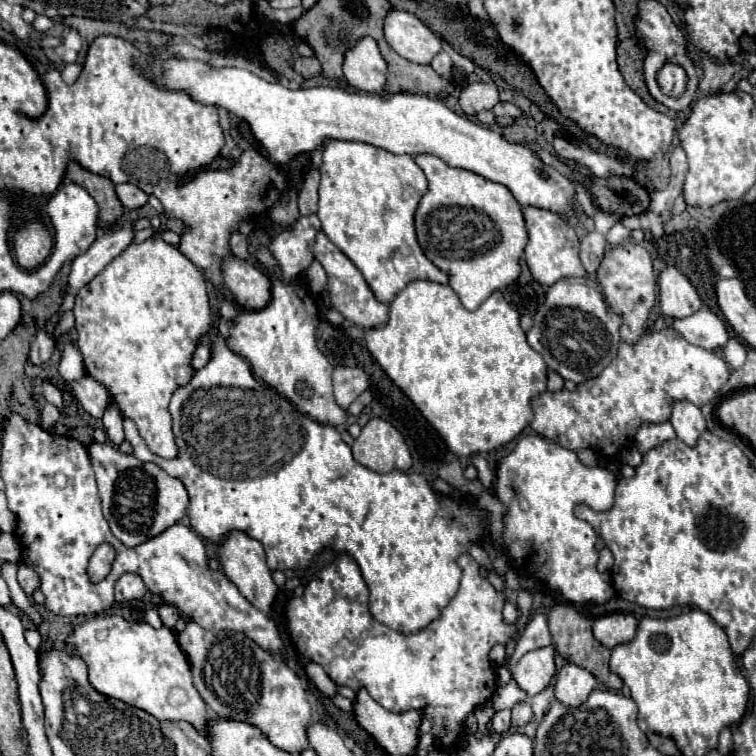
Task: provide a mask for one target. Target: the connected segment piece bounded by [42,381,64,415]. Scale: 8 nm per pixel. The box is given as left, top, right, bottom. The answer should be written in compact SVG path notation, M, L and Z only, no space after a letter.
M44 381L44 383L42 383L42 395L44 395L44 399L46 399L48 403L52 403L54 407L58 407L58 411L64 415L64 401L62 401L62 393L60 393L54 385L50 385L48 381Z

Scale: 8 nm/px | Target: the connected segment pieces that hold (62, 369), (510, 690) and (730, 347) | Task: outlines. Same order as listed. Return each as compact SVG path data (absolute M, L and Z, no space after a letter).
M66 343L62 357L58 361L58 373L66 379L66 381L78 381L84 375L84 363L82 363L82 355L76 347L76 343Z
M512 681L512 683L508 683L496 691L496 695L492 697L492 707L496 711L512 709L516 703L522 703L526 699L528 699L526 693L522 693L522 689L518 689L518 685L514 685L514 681Z
M730 339L730 341L728 341L728 345L722 349L722 355L724 355L726 363L728 363L730 367L734 367L734 369L742 367L744 361L746 361L746 349L744 349L744 345L738 343L736 339Z

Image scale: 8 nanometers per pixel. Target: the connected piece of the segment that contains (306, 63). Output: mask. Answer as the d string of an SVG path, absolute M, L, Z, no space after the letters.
M296 57L292 63L292 69L298 71L304 79L312 79L316 75L320 75L320 63L316 57Z

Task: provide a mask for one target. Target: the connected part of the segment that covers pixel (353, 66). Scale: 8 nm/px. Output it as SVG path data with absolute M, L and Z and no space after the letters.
M372 37L358 41L344 57L344 79L366 93L382 93L386 85L386 61Z

